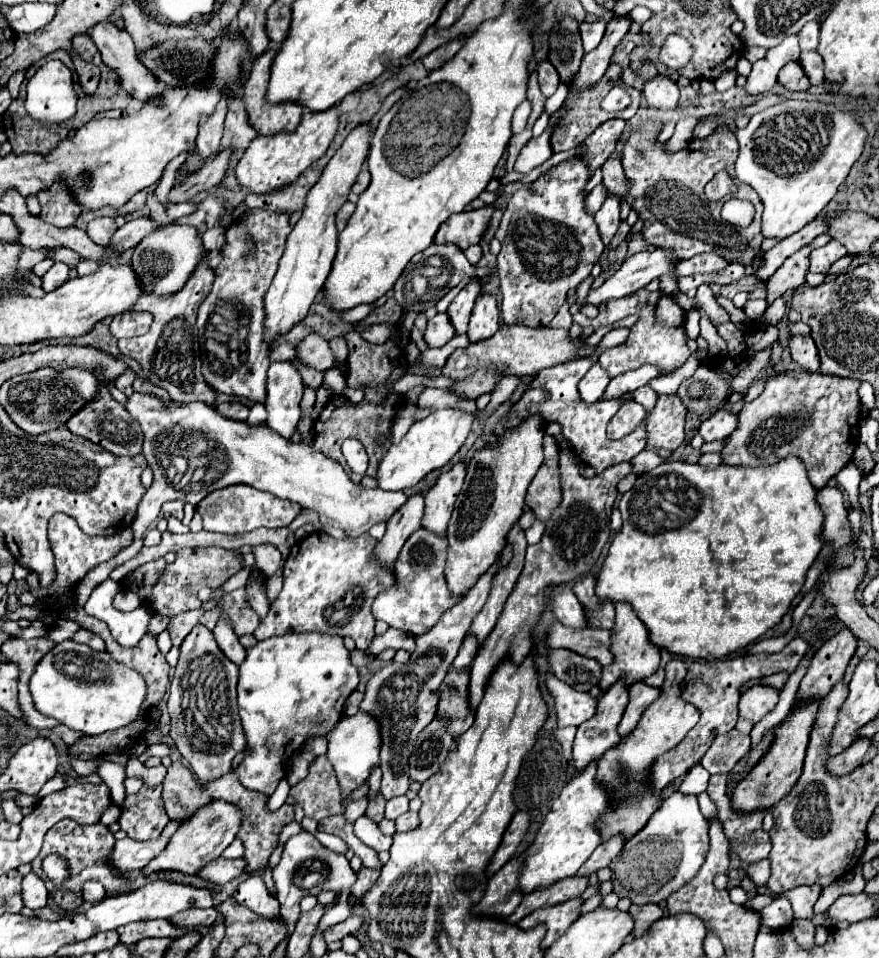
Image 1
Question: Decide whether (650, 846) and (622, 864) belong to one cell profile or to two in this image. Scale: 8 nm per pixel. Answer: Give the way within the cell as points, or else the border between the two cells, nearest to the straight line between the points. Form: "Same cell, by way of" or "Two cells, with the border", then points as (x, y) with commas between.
Same cell, by way of (633, 855)

